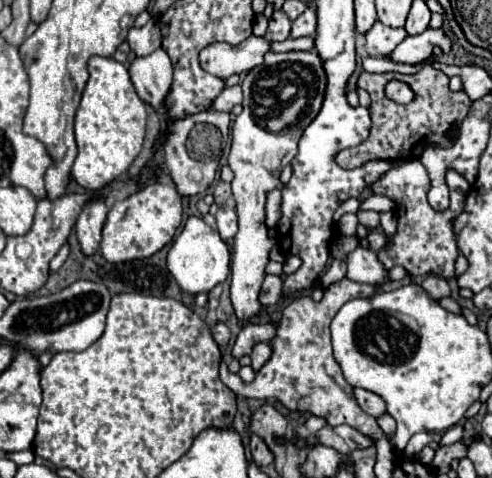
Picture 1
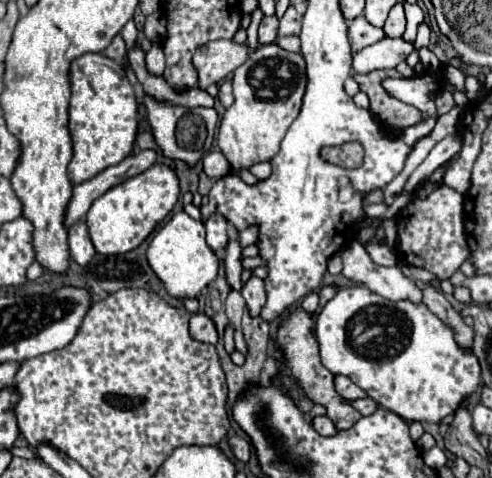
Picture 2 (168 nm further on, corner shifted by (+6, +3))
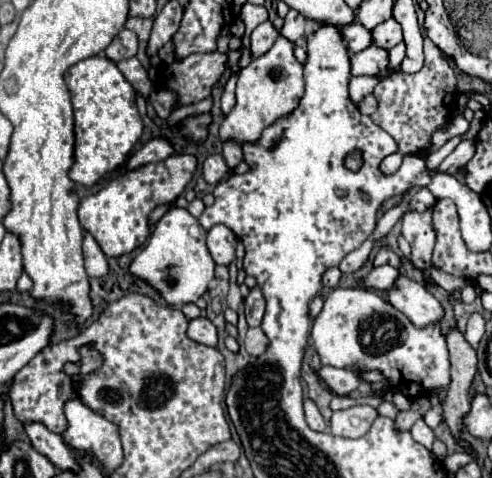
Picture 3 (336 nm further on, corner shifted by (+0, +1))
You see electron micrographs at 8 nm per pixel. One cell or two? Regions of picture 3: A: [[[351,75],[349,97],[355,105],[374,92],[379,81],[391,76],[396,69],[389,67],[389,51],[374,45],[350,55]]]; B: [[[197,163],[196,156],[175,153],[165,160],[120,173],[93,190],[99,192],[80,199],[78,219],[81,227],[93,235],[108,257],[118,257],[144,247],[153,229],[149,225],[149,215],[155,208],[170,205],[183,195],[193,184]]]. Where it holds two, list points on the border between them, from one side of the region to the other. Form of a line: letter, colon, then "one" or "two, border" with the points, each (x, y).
A: two, border (387, 69), (379, 70), (373, 75), (361, 74), (352, 76)
B: one

